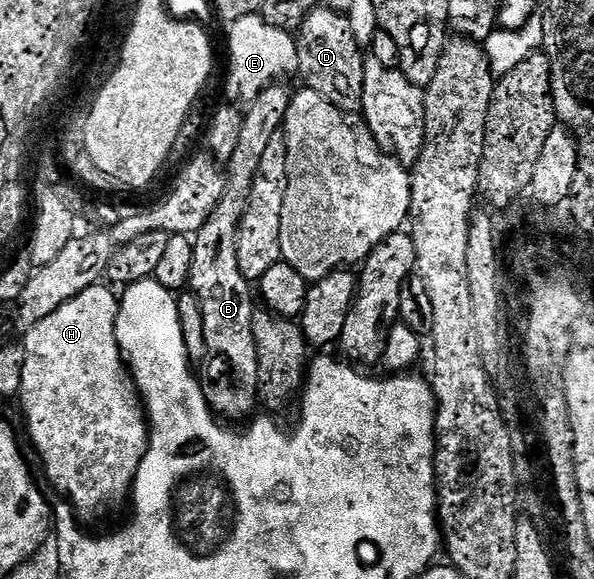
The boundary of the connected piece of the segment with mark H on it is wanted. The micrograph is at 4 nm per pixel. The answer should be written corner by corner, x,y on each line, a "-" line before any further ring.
94,285
83,289
83,293
76,295
71,301
67,301
51,317
43,317
39,325
28,328
24,332
25,340
25,360
23,361
23,385
19,402
25,406
23,423
27,428
27,438
43,468
44,478
53,485
54,491
60,493
67,500
70,507
82,520
101,519
108,511
117,511
121,506
126,506
130,498
133,481
137,478
137,470
143,461
145,452
149,449
149,429
147,426
147,416
141,402
141,396
137,393
137,385
133,381
132,375
125,361
125,356
121,353
121,347
117,343
117,309
119,306
118,296
113,296
114,288
109,285

